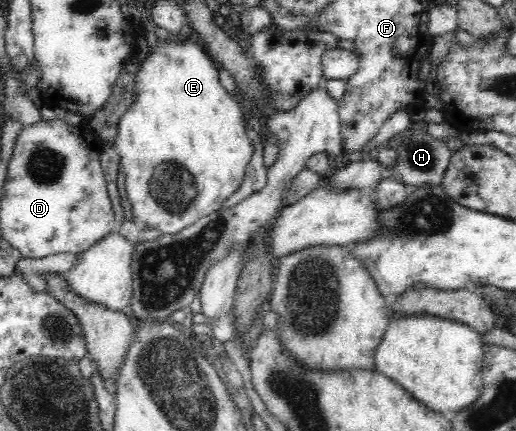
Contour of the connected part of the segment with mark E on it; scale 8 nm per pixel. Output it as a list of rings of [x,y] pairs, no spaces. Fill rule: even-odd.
[[[157,41],[153,52],[150,49],[148,52],[150,55],[144,59],[144,62],[141,64],[141,70],[137,75],[134,102],[119,120],[118,135],[114,146],[119,153],[119,164],[125,176],[126,196],[128,196],[128,202],[132,206],[132,220],[144,228],[156,228],[162,235],[171,235],[194,224],[200,218],[208,216],[210,213],[216,213],[223,208],[224,201],[228,200],[242,186],[244,170],[246,170],[246,166],[248,166],[248,162],[250,162],[253,154],[253,142],[248,138],[245,130],[246,111],[220,84],[219,72],[221,70],[218,65],[214,65],[213,58],[205,51],[199,41],[178,41],[173,44],[166,43],[166,41]]]

